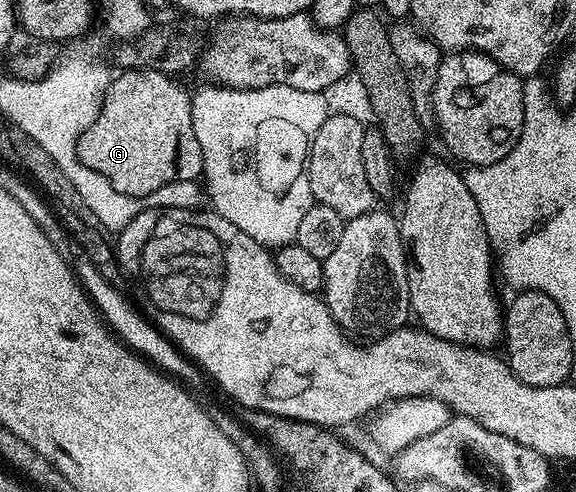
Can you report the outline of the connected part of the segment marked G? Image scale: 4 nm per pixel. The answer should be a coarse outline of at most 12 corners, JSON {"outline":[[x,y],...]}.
{"outline":[[125,69],[77,156],[119,193],[203,175],[193,101]]}

